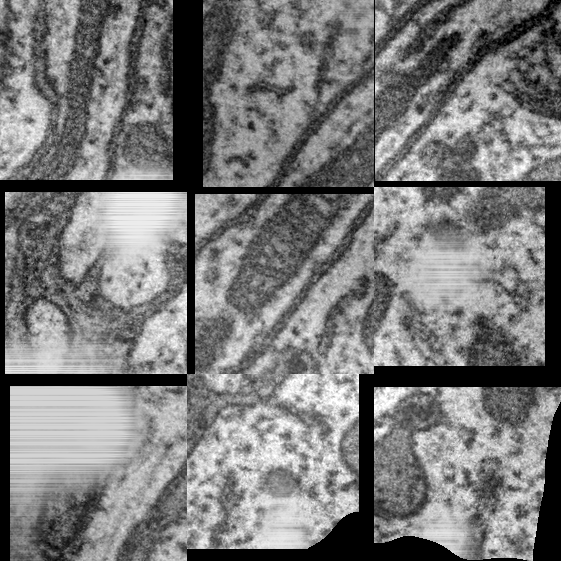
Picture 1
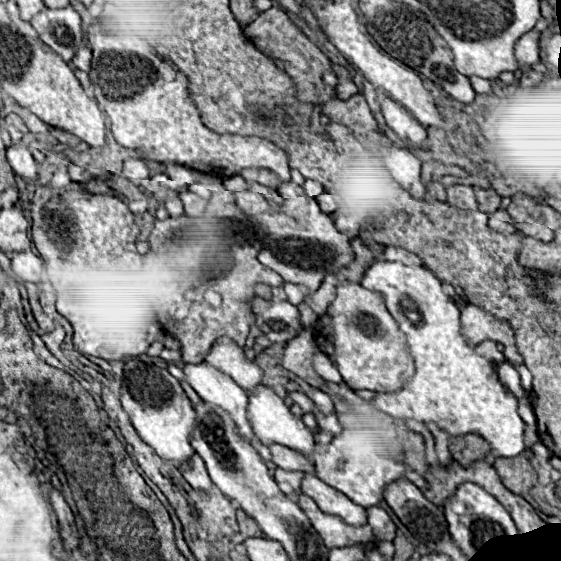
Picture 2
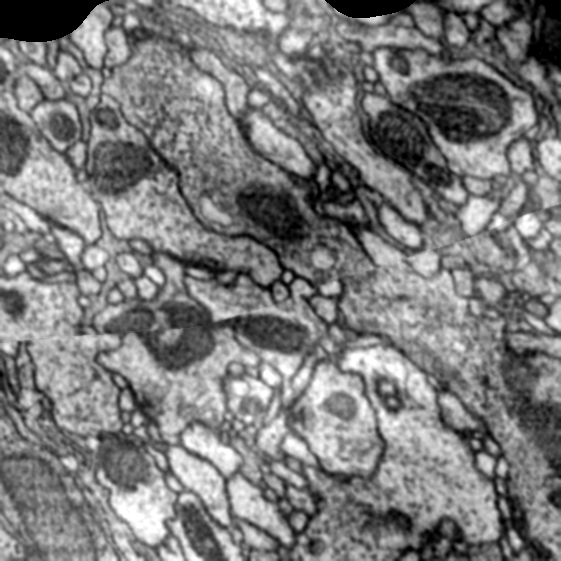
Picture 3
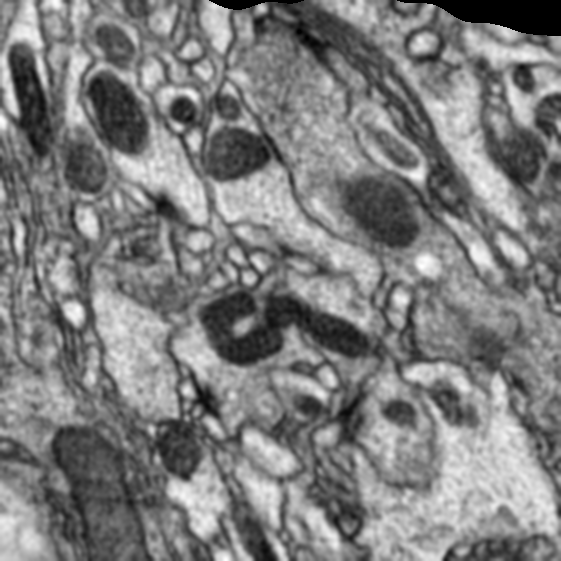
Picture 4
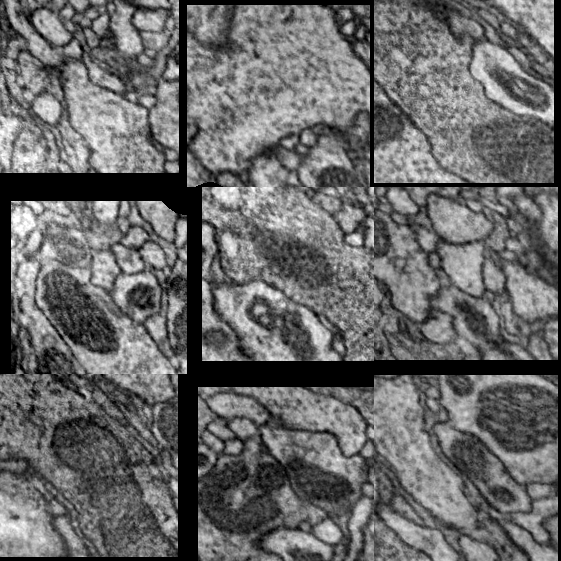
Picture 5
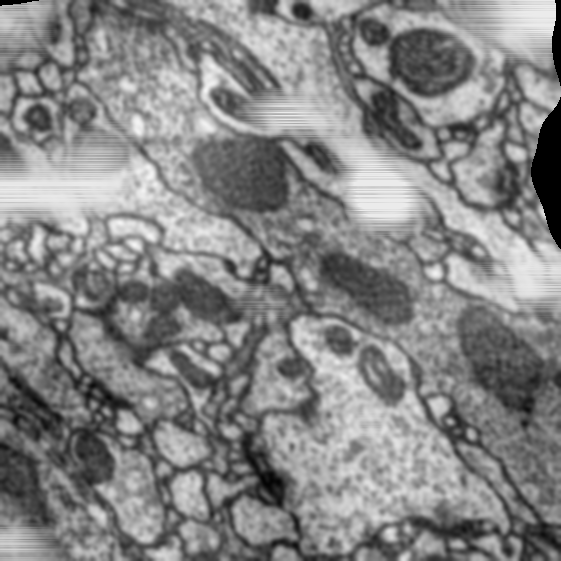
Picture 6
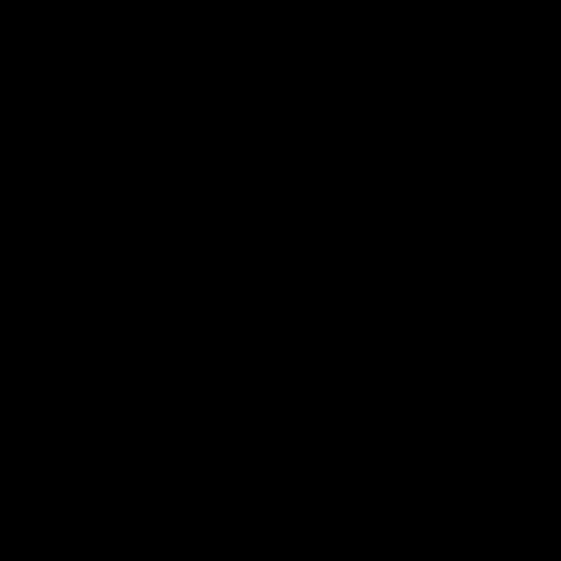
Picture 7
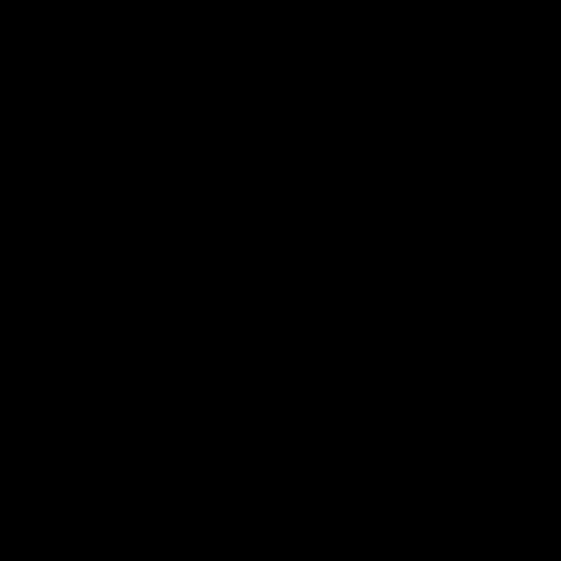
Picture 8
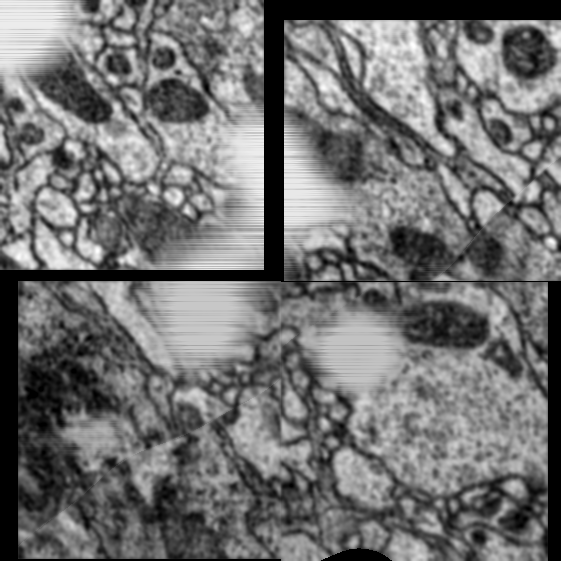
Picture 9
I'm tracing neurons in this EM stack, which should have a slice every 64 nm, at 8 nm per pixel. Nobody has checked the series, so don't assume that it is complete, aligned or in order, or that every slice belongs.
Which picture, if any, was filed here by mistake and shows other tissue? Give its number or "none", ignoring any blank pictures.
1

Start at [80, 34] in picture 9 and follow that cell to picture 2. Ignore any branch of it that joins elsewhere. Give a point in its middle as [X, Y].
[29, 0]

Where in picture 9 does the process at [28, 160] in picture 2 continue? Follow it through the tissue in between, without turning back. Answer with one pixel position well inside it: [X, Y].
[59, 210]

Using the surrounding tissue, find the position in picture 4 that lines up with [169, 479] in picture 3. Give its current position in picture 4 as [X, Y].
[223, 471]

